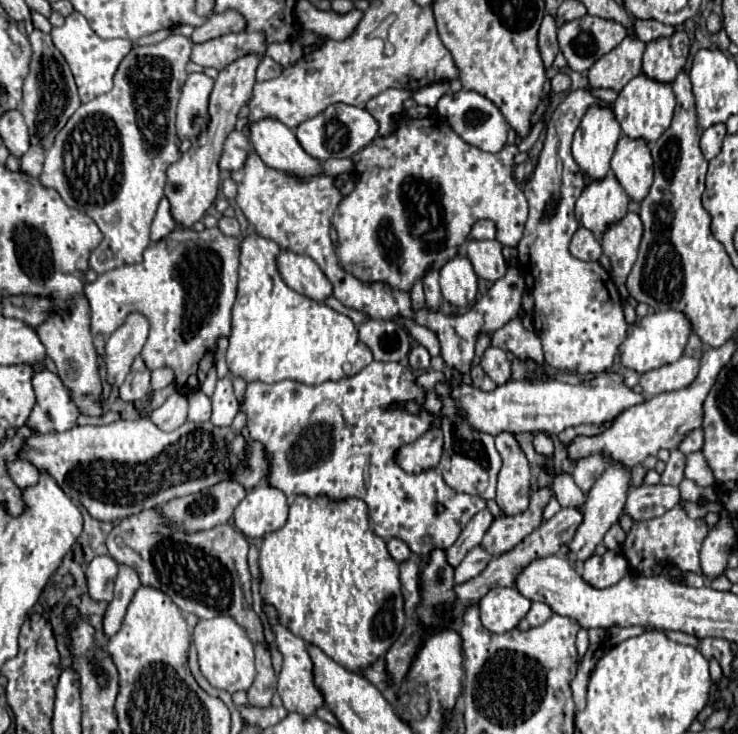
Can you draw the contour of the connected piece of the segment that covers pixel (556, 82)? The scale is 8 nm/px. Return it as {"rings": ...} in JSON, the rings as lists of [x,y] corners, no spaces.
{"rings":[[[556,73],[552,77],[552,93],[564,93],[570,89],[570,77],[566,73]]]}

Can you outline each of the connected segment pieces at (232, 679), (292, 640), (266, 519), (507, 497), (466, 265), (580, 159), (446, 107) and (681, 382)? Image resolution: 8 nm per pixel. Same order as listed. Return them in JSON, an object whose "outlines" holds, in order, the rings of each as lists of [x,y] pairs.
{"outlines":[[[[226,615],[198,621],[194,627],[194,643],[198,651],[198,663],[202,675],[208,679],[208,683],[216,689],[224,689],[228,693],[234,691],[248,691],[248,687],[254,681],[254,645],[248,639],[246,631]]],[[[264,603],[262,609],[264,609],[264,615],[268,617],[268,621],[270,621],[270,625],[272,625],[274,643],[278,645],[278,651],[280,651],[282,657],[284,657],[282,671],[280,671],[280,675],[278,675],[278,693],[280,693],[280,697],[282,697],[282,701],[284,701],[284,707],[286,707],[288,711],[300,713],[302,717],[314,715],[314,711],[324,705],[324,699],[322,699],[322,693],[316,689],[314,679],[312,679],[312,659],[310,659],[310,655],[308,655],[308,651],[306,651],[306,643],[304,643],[300,637],[292,635],[284,625],[280,625],[278,613],[276,613],[276,609],[272,609],[272,605],[266,605],[266,603]]],[[[270,485],[248,491],[234,511],[236,527],[250,539],[278,531],[288,519],[286,495]]],[[[512,433],[496,435],[496,449],[504,461],[498,475],[496,503],[504,515],[514,517],[528,509],[530,497],[528,459]]],[[[456,255],[440,269],[442,297],[454,307],[468,307],[476,297],[476,273],[464,255]]],[[[590,105],[574,133],[572,155],[590,179],[606,177],[622,129],[610,107]]],[[[458,91],[458,93],[446,93],[444,97],[440,97],[440,101],[436,103],[436,111],[442,119],[446,119],[446,123],[470,145],[488,151],[488,153],[498,153],[504,145],[506,145],[506,135],[508,135],[508,123],[502,117],[500,109],[488,101],[484,95],[476,93],[476,91]]],[[[682,355],[678,361],[670,365],[662,365],[658,369],[652,369],[640,377],[640,385],[644,389],[646,397],[654,397],[666,391],[676,391],[688,387],[694,377],[698,375],[700,361],[694,357]]]]}

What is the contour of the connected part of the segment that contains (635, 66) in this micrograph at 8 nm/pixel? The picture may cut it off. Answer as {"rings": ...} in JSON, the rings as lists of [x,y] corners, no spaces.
{"rings":[[[624,37],[624,41],[600,57],[588,71],[590,87],[604,87],[620,91],[630,79],[642,73],[642,53],[646,43],[638,37]]]}

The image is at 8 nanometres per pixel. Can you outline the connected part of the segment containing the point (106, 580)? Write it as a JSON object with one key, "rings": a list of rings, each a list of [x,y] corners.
{"rings":[[[108,555],[94,557],[86,571],[90,597],[96,601],[110,601],[116,575],[118,575],[118,565],[116,565],[116,561],[112,561],[112,557],[108,557]]]}

